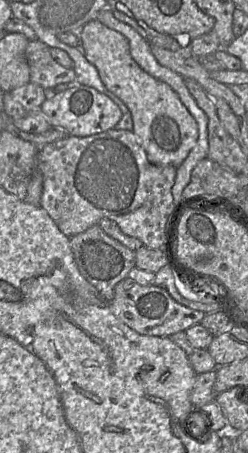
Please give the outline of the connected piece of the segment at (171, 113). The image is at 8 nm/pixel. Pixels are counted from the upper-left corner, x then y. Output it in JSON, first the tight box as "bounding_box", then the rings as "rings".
{"bounding_box":[79,20,198,167],"rings":[[[99,20],[86,23],[79,37],[81,50],[97,68],[103,84],[130,110],[133,132],[148,159],[157,165],[178,167],[197,143],[198,125],[177,93],[165,82],[145,72],[132,58],[127,38]]]}

